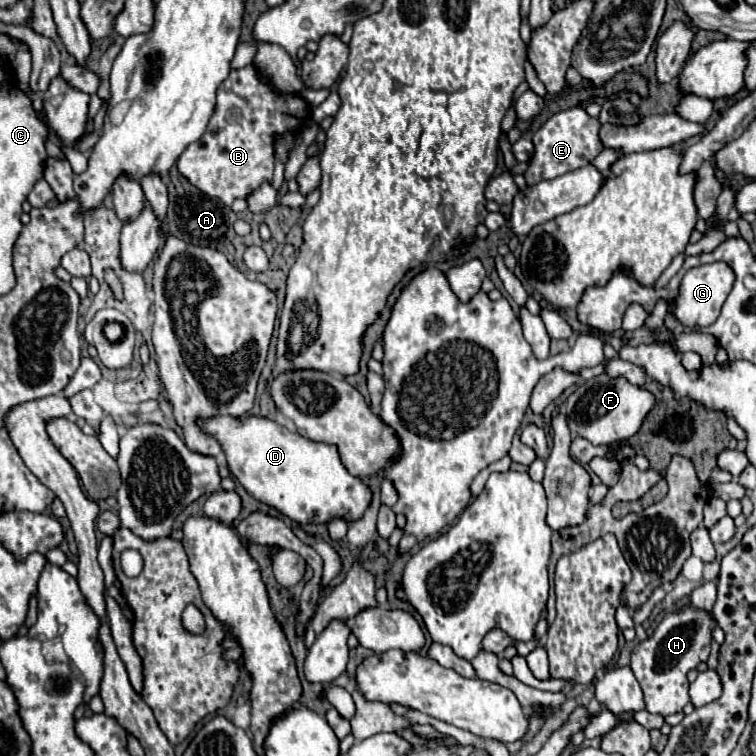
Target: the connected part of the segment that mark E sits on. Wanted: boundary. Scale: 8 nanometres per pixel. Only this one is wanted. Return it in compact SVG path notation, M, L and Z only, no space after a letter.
M574 106L568 110L556 112L552 118L548 118L538 128L538 132L532 136L534 152L532 152L528 170L524 172L526 184L534 186L542 180L552 180L552 178L558 178L566 172L572 172L572 170L578 170L586 164L590 164L604 150L604 144L598 136L600 128L602 128L600 120L588 116L582 106Z

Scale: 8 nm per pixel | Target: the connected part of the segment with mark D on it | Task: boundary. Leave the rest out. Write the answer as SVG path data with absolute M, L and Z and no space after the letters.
M214 416L210 420L198 420L204 432L210 432L222 444L226 452L230 472L238 478L238 482L260 502L276 508L280 514L288 516L296 524L326 524L336 518L344 518L346 522L356 522L364 516L372 502L372 490L366 482L352 476L344 464L340 462L338 448L324 442L314 442L310 438L300 436L298 432L290 432L288 428L276 424L274 420L260 416L246 416L242 420L230 416Z

